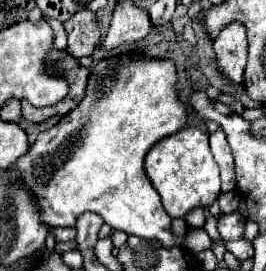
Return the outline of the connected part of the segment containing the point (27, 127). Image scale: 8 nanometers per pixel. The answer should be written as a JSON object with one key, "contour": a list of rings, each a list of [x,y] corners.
{"contour":[[[51,117],[51,119],[47,119],[47,121],[43,121],[43,123],[27,123],[25,119],[21,121],[21,127],[23,127],[23,131],[29,135],[29,143],[35,143],[35,139],[37,139],[37,135],[39,133],[43,133],[43,131],[47,131],[47,129],[51,129],[55,123],[59,121],[59,117]]]}

